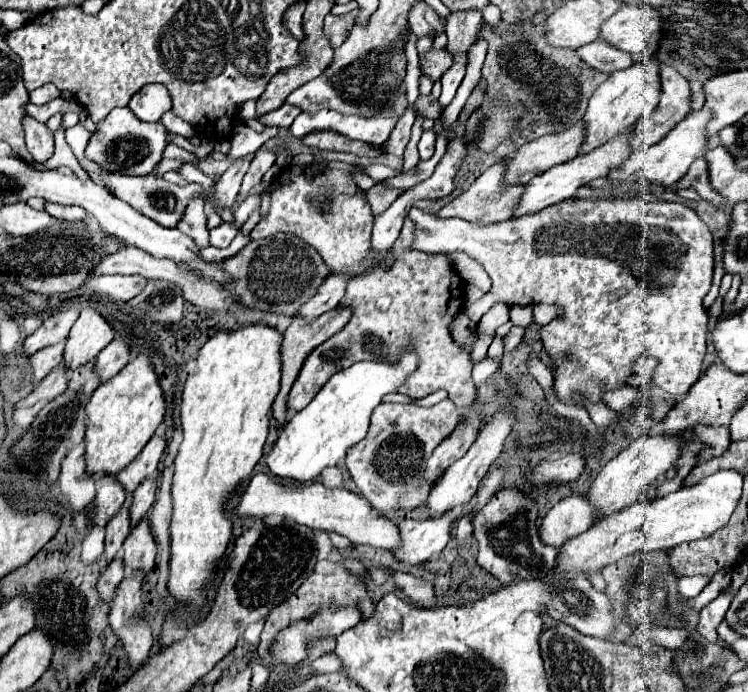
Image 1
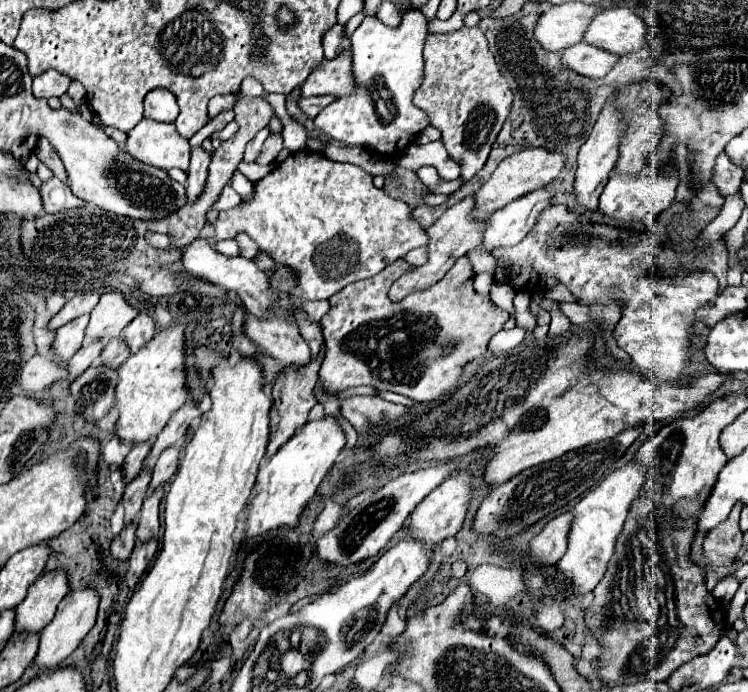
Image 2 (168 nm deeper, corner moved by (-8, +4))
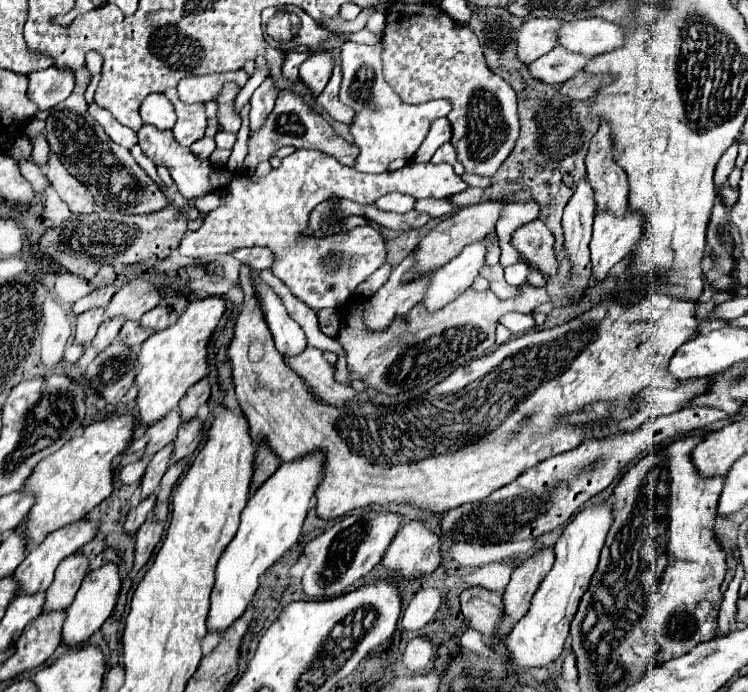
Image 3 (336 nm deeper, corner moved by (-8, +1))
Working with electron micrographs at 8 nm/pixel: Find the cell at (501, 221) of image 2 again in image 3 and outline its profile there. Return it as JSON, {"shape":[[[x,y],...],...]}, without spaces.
{"shape":[[[487,236],[483,240],[477,240],[475,244],[467,244],[467,248],[463,248],[463,252],[455,256],[455,260],[447,262],[443,268],[439,268],[439,272],[435,272],[425,292],[423,304],[429,310],[439,310],[455,300],[465,288],[473,284],[481,266],[485,264],[485,256],[491,246],[493,240]]]}

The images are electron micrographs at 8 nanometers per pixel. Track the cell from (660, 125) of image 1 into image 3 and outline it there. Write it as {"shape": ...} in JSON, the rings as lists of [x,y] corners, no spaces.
{"shape":[[[605,120],[591,140],[585,162],[587,180],[595,190],[597,210],[611,210],[617,216],[623,216],[629,208],[627,174],[619,168],[619,164],[615,164],[615,156],[611,156],[611,128],[607,128]]]}

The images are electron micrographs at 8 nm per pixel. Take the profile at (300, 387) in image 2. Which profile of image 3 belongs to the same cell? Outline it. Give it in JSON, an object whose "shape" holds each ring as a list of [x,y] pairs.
{"shape":[[[263,440],[257,448],[257,456],[255,456],[255,474],[251,480],[251,492],[255,488],[259,488],[259,484],[263,484],[263,480],[267,480],[277,468],[279,468],[279,456],[271,450],[271,446]]]}

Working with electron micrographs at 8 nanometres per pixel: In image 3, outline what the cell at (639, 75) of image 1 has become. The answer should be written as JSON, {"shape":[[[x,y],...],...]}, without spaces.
{"shape":[[[581,178],[571,202],[567,202],[563,212],[563,230],[565,230],[565,248],[573,262],[573,278],[569,280],[567,290],[579,292],[587,286],[591,276],[591,260],[589,260],[589,240],[595,216],[595,200],[593,188],[587,184],[587,178]]]}

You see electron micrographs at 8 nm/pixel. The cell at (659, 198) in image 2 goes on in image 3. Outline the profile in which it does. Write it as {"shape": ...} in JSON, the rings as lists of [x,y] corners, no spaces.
{"shape":[[[599,210],[595,214],[593,238],[591,238],[591,264],[593,274],[603,280],[611,266],[623,260],[631,248],[643,238],[643,216],[627,210],[625,216]]]}

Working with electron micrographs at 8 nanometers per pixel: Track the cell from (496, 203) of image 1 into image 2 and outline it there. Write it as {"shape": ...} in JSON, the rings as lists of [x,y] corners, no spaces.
{"shape":[[[467,197],[463,201],[459,201],[457,205],[449,207],[429,229],[427,229],[427,263],[419,265],[419,267],[413,267],[409,269],[407,273],[403,273],[389,289],[389,299],[391,301],[401,301],[405,295],[413,293],[413,291],[423,291],[423,289],[429,289],[431,285],[435,285],[437,281],[441,281],[445,277],[445,273],[451,269],[451,265],[467,255],[471,249],[475,249],[483,237],[483,225],[485,221],[471,221],[469,215],[471,215],[471,209],[473,209],[473,201],[475,197]]]}

